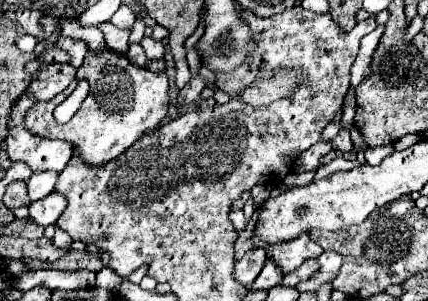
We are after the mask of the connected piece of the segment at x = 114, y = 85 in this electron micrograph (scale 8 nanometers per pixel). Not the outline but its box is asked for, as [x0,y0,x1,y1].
[25,48,169,166]

